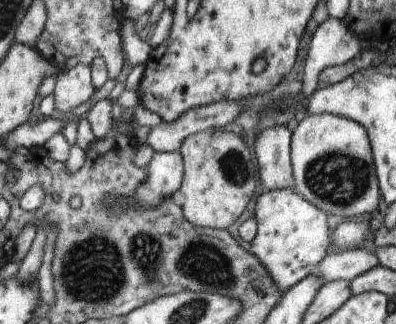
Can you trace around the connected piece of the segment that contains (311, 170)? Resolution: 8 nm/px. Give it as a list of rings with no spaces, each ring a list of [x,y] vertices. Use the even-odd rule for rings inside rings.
[[[303,114],[290,133],[290,162],[294,191],[327,215],[351,219],[379,205],[370,141],[366,131],[350,119],[335,114]]]

